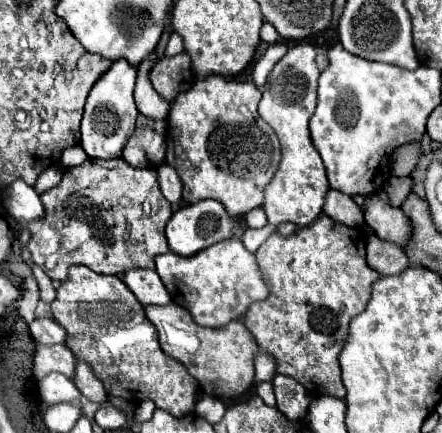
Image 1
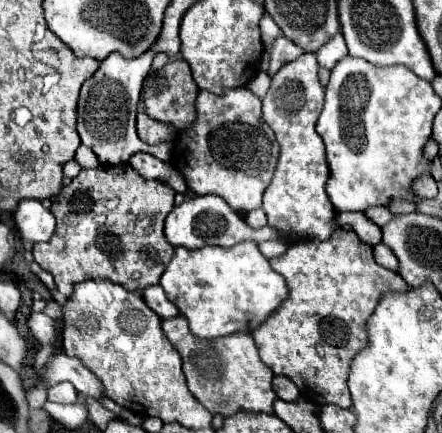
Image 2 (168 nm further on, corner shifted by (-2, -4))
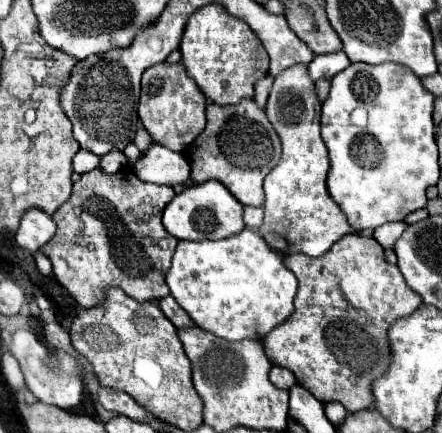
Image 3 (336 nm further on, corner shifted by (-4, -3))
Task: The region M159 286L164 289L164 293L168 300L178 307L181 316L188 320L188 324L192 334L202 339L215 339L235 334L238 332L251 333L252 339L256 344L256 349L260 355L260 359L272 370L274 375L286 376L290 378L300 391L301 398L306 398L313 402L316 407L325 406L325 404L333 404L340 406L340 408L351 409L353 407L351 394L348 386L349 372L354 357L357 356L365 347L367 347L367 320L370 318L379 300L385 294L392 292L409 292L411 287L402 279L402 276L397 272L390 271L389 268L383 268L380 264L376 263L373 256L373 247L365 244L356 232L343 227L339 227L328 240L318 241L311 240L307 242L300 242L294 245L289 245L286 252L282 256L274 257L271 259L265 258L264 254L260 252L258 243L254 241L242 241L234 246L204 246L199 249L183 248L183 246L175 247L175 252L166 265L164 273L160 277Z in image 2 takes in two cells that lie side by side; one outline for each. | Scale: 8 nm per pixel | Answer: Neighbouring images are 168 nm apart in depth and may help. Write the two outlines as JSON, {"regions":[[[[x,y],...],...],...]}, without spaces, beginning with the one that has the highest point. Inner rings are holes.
{"regions":[[[[343,227],[328,240],[289,245],[282,256],[271,258],[269,262],[272,269],[285,278],[289,296],[257,330],[251,332],[260,359],[274,375],[290,378],[298,387],[301,398],[313,402],[316,407],[333,404],[351,409],[353,403],[347,381],[354,357],[367,347],[367,320],[385,294],[409,292],[411,287],[398,271],[390,271],[376,263],[373,247],[365,244],[356,232],[346,231]]],[[[248,240],[230,247],[175,247],[159,286],[178,307],[180,315],[188,320],[192,334],[202,339],[254,332],[289,296],[285,278],[272,269],[258,243]]]]}

